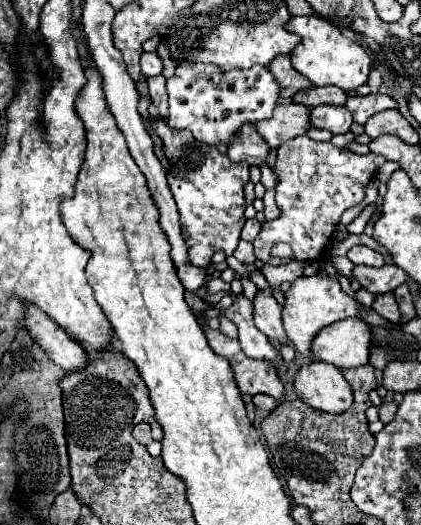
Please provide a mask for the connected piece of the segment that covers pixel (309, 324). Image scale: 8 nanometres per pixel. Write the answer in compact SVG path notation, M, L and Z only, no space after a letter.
M313 274L313 276L301 276L297 278L291 288L285 292L285 304L283 304L283 328L287 332L287 338L293 342L295 350L301 352L303 356L307 358L313 358L311 356L311 342L315 338L315 334L337 322L337 320L345 320L345 318L361 318L373 326L387 326L391 330L401 330L399 324L389 324L387 320L383 320L379 314L375 314L373 310L365 310L361 308L355 298L347 296L337 278L335 276L329 276L329 274Z

